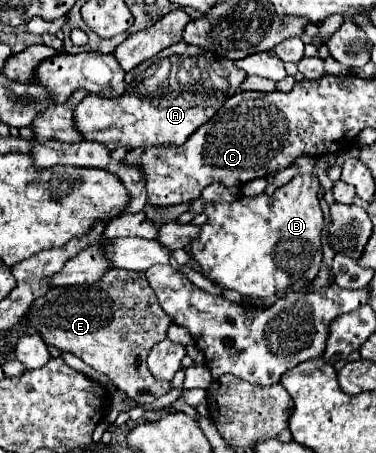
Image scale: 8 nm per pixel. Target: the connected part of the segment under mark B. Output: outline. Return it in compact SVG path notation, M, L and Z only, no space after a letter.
M315 174L295 176L285 186L277 188L271 196L259 194L255 198L237 198L231 204L215 204L207 202L203 206L203 214L207 222L201 224L199 236L191 242L191 248L197 250L197 264L201 266L203 276L211 278L215 286L223 290L235 290L249 298L273 296L277 292L287 290L299 278L311 282L317 278L321 266L321 230L323 230L323 212L319 206L319 178Z

